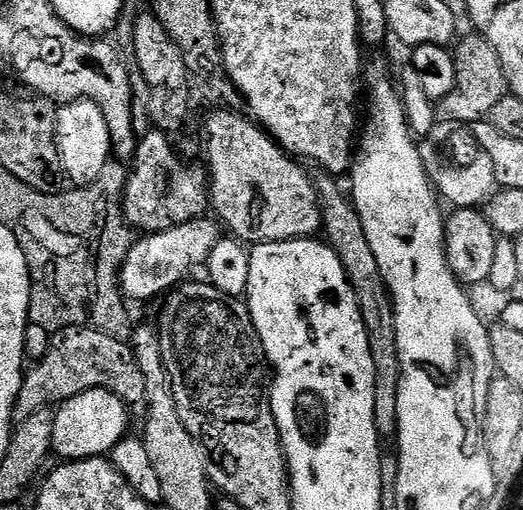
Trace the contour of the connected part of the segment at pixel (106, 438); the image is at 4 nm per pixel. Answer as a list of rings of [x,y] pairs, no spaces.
[[[94,388],[69,398],[58,405],[57,411],[59,413],[55,416],[55,424],[50,425],[50,430],[51,446],[54,455],[60,456],[60,461],[88,460],[94,456],[106,457],[128,435],[128,405],[103,388]]]

